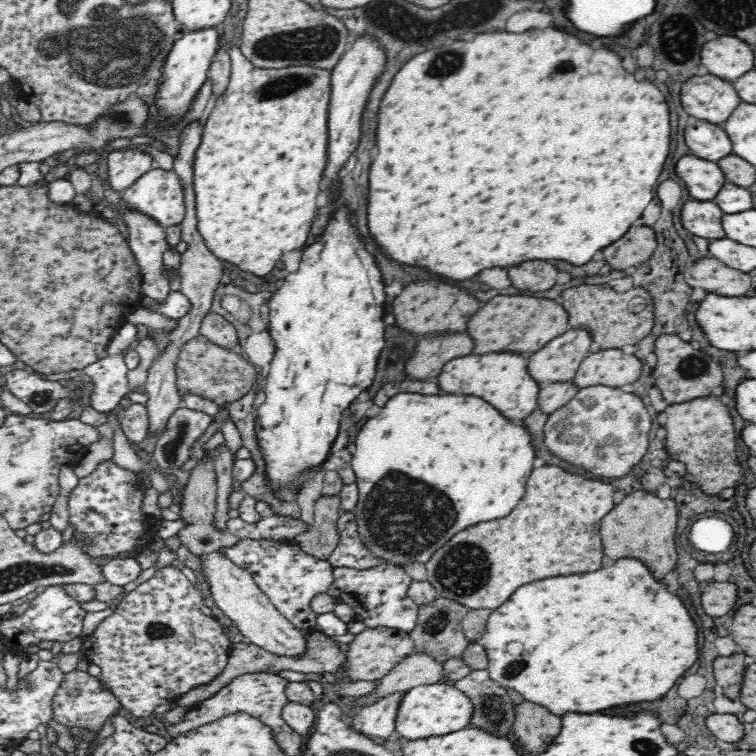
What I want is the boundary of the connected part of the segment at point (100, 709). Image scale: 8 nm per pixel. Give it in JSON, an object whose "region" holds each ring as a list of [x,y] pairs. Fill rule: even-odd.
{"region":[[[80,670],[66,673],[53,697],[54,720],[68,728],[80,727],[94,734],[100,733],[106,719],[116,716],[116,711],[121,708],[121,705],[112,691],[106,691],[100,687],[102,684],[98,679]]]}

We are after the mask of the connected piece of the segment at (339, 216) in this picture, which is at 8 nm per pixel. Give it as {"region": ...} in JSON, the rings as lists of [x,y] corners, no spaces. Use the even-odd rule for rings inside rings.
{"region":[[[338,210],[334,214],[334,218],[330,220],[328,228],[322,234],[322,240],[307,246],[302,253],[299,254],[299,267],[290,273],[287,273],[283,280],[282,286],[277,289],[273,296],[268,300],[269,307],[268,316],[268,333],[274,339],[274,358],[270,362],[270,370],[267,376],[265,387],[266,399],[256,408],[256,424],[254,424],[256,439],[262,451],[262,459],[264,459],[264,469],[266,469],[266,479],[268,485],[272,489],[274,495],[283,495],[286,493],[288,499],[295,498],[301,489],[301,482],[303,478],[314,469],[318,467],[326,467],[328,465],[328,458],[331,456],[335,440],[339,434],[339,424],[344,410],[348,409],[350,404],[356,402],[358,396],[362,394],[375,379],[377,371],[377,362],[380,352],[384,350],[384,302],[386,302],[386,294],[384,294],[384,280],[382,274],[376,266],[376,260],[372,254],[368,254],[364,250],[362,240],[358,238],[356,228],[352,226],[350,218],[348,218],[350,210]]]}

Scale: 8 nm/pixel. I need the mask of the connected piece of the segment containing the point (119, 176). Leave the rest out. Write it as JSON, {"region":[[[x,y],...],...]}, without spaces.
{"region":[[[109,150],[106,154],[108,160],[108,171],[106,172],[106,184],[102,181],[102,186],[108,186],[114,193],[120,194],[128,189],[138,178],[142,177],[146,172],[152,169],[152,158],[142,151],[132,150]]]}

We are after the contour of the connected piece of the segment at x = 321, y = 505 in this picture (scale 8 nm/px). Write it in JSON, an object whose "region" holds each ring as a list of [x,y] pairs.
{"region":[[[322,496],[315,504],[314,520],[308,528],[295,536],[293,542],[304,552],[320,560],[334,560],[339,543],[338,519],[341,515],[338,496]]]}

